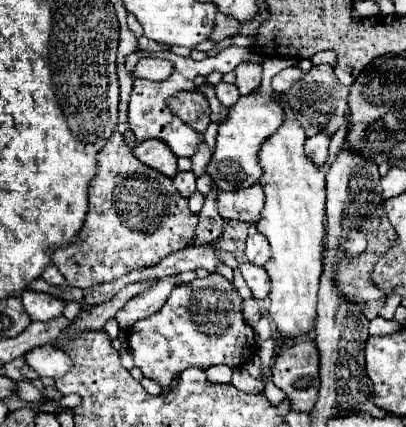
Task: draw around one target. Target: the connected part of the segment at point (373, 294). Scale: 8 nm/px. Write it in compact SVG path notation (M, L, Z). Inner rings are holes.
M367 250L365 254L361 254L361 258L355 260L349 260L345 256L337 258L335 266L335 284L339 286L341 296L355 304L361 304L363 316L367 320L373 320L385 304L385 294L377 290L377 286L373 286L369 278L377 258L377 254Z

